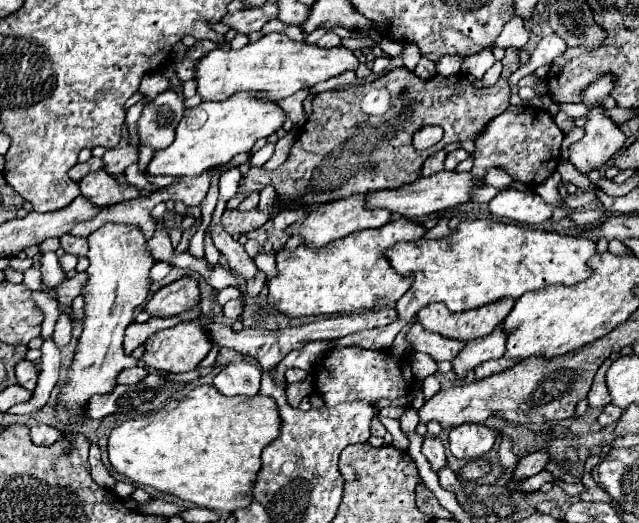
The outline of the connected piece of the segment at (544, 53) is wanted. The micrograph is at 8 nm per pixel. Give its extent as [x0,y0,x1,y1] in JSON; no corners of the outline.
[508,34,566,86]

